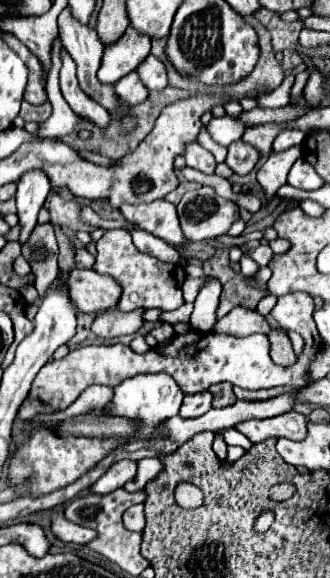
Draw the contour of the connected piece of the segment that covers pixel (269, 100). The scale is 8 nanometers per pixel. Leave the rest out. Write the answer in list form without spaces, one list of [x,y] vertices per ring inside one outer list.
[[[288,74],[284,78],[284,82],[272,92],[272,94],[264,94],[260,96],[260,106],[262,108],[282,108],[290,104],[290,90],[294,86],[295,74]]]

